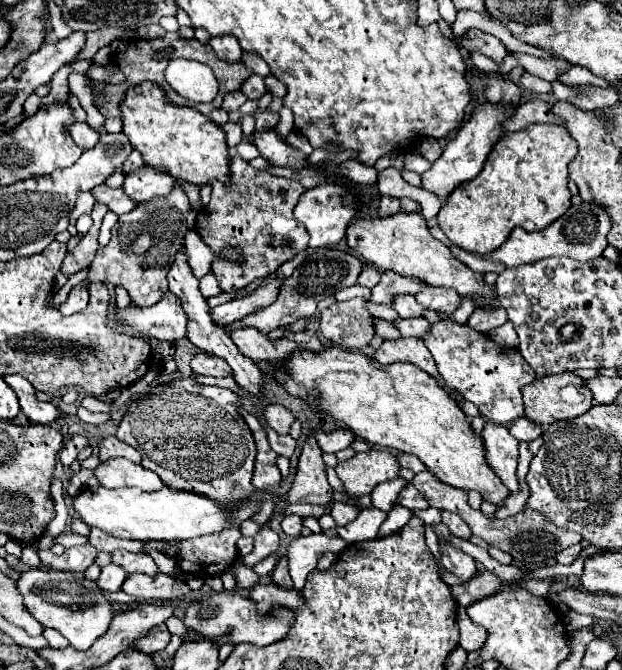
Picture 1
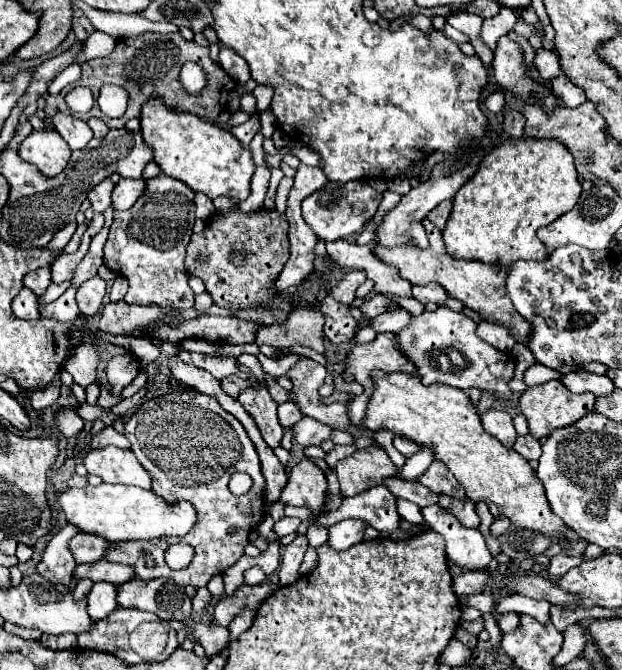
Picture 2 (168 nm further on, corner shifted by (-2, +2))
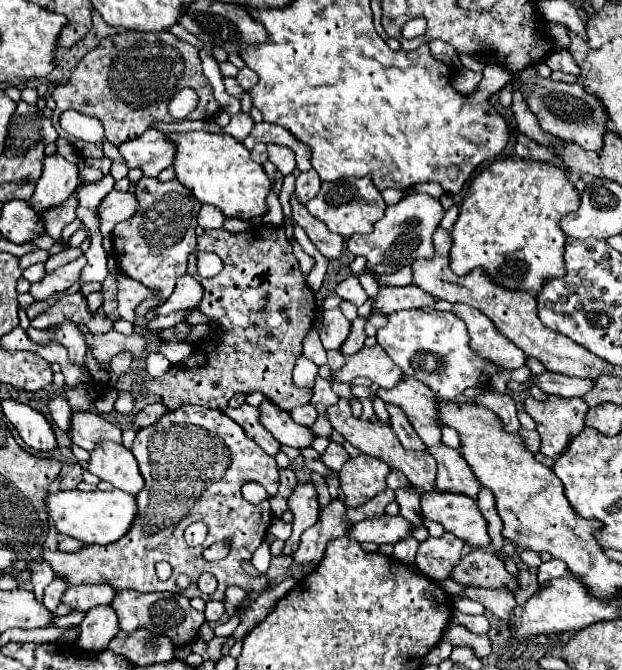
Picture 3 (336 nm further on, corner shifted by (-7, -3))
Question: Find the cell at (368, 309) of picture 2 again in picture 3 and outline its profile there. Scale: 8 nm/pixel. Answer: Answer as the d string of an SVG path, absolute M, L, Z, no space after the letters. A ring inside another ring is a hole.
M358 316L358 318L352 322L352 332L350 332L348 340L346 340L346 342L342 344L342 348L340 348L340 352L342 352L344 356L356 354L356 352L364 346L364 340L366 340L364 326L366 326L366 322L368 322L368 318L362 318L362 316Z

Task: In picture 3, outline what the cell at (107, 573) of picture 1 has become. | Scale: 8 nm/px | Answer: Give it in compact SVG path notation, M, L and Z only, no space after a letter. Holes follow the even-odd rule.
M94 606L92 612L88 610L86 618L80 624L80 636L76 644L82 650L100 652L118 632L118 618L112 606Z

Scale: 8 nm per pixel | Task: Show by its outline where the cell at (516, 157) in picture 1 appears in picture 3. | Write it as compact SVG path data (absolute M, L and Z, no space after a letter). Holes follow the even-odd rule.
M506 158L492 162L484 172L480 172L468 188L468 194L460 206L460 216L452 228L452 250L450 268L462 276L472 268L484 268L486 274L512 290L528 290L538 294L542 284L550 278L564 276L564 244L566 236L558 228L564 214L580 206L580 194L570 182L568 174L550 162L528 162L524 158Z

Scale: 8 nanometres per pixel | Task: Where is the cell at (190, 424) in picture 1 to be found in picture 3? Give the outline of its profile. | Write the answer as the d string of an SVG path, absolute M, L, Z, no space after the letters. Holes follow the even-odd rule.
M182 406L182 408L170 410L158 422L138 430L134 446L132 446L132 454L136 456L140 472L146 480L144 494L136 496L136 502L140 502L140 506L138 506L138 516L134 520L134 526L130 528L130 532L124 538L120 538L118 542L108 544L108 546L86 546L80 552L72 552L72 554L46 552L44 558L50 562L54 572L58 576L66 578L70 584L108 582L116 590L132 588L138 592L182 592L188 598L200 596L206 602L208 600L224 600L224 590L232 584L242 586L248 594L262 592L262 588L266 588L266 584L268 584L266 576L252 578L252 576L244 574L240 568L240 562L252 558L258 544L266 538L268 526L272 524L272 512L270 512L268 500L260 502L258 506L242 500L240 488L244 482L252 480L252 482L262 484L266 488L268 496L276 494L278 466L274 462L274 456L264 454L264 450L260 450L260 446L256 446L256 442L252 442L252 438L246 438L244 430L240 430L240 426L236 426L236 422L232 422L232 418L228 418L222 410L212 410L212 408L204 408L204 406ZM194 522L204 522L208 526L208 536L206 536L204 544L196 546L196 548L192 548L184 542L184 530ZM222 540L230 542L228 556L218 560L218 562L204 560L202 550L216 544L216 542L222 542ZM160 560L166 560L172 566L172 576L168 582L160 582L154 574L154 562L160 562ZM200 572L210 572L218 580L218 588L214 594L206 596L198 590L196 580L198 580ZM180 574L190 576L190 586L184 590L180 590L176 584Z

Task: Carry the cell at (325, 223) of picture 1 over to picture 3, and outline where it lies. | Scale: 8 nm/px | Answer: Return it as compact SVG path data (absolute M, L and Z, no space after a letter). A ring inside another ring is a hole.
M370 176L364 178L344 178L336 182L322 182L322 188L316 198L306 202L308 212L314 218L320 218L328 226L330 232L340 234L342 238L350 238L352 234L366 234L372 230L374 222L384 216L386 204L382 200L382 194L372 184Z

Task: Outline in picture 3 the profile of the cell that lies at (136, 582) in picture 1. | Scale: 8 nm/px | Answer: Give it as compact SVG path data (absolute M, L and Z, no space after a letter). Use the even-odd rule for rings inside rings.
M120 590L112 600L112 608L118 614L120 628L124 632L134 632L136 628L148 628L152 634L170 636L176 646L184 646L194 642L198 636L198 628L204 624L204 614L190 606L190 600L180 594L156 594L156 592L136 592L136 590Z

